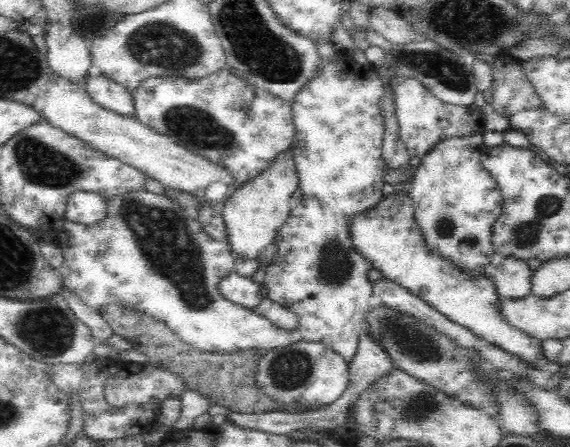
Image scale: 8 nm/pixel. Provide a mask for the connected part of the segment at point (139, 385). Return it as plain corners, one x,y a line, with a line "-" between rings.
151,363
136,374
125,372
109,379
106,399
113,408
124,408
131,404
147,403
147,400
164,401
171,394
179,395
186,392
186,385
180,377
162,371

